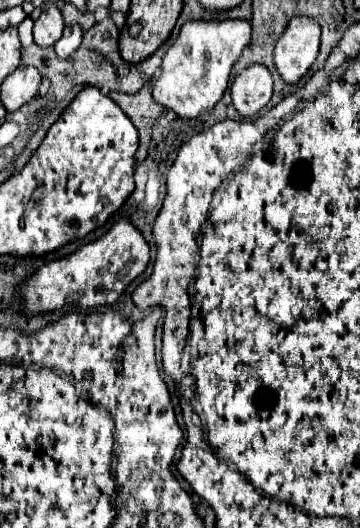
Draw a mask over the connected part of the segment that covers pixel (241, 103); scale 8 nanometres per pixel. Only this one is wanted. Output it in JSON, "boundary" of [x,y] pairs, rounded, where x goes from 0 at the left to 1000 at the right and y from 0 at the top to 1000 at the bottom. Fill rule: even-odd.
{"boundary":[[[697,121],[686,133],[675,133],[642,163],[642,186],[647,201],[675,223],[697,223],[731,208],[758,178],[758,152],[742,129],[719,121]]]}

